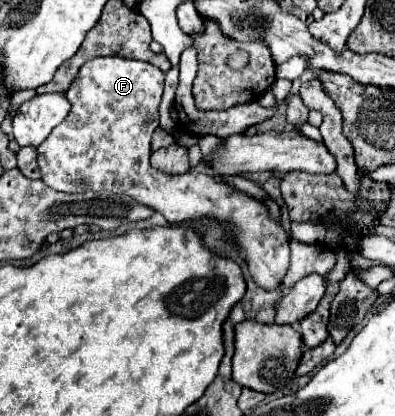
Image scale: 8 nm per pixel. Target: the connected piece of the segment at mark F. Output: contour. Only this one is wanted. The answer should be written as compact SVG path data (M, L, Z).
M98 57L82 65L74 83L64 93L72 105L66 121L38 147L42 181L48 187L66 193L124 193L162 213L168 221L214 217L222 223L230 223L256 285L266 291L278 289L288 271L290 239L284 233L282 223L272 221L260 201L254 201L204 173L188 171L184 175L168 175L150 165L150 139L158 127L162 89L164 73L146 61Z

